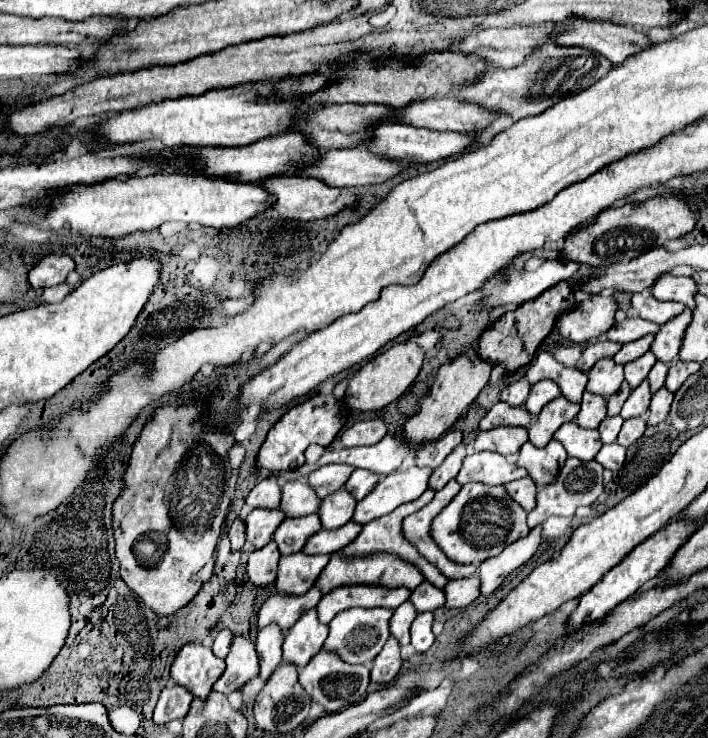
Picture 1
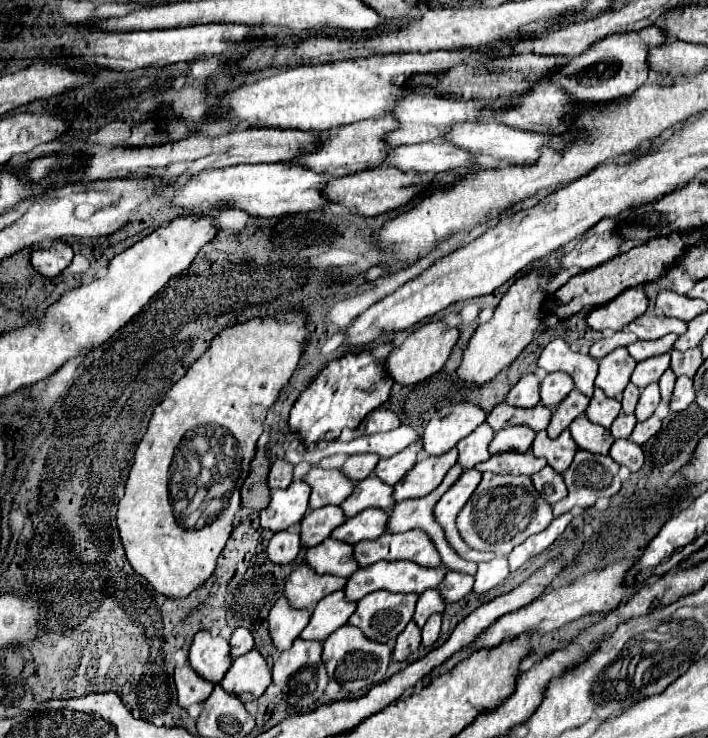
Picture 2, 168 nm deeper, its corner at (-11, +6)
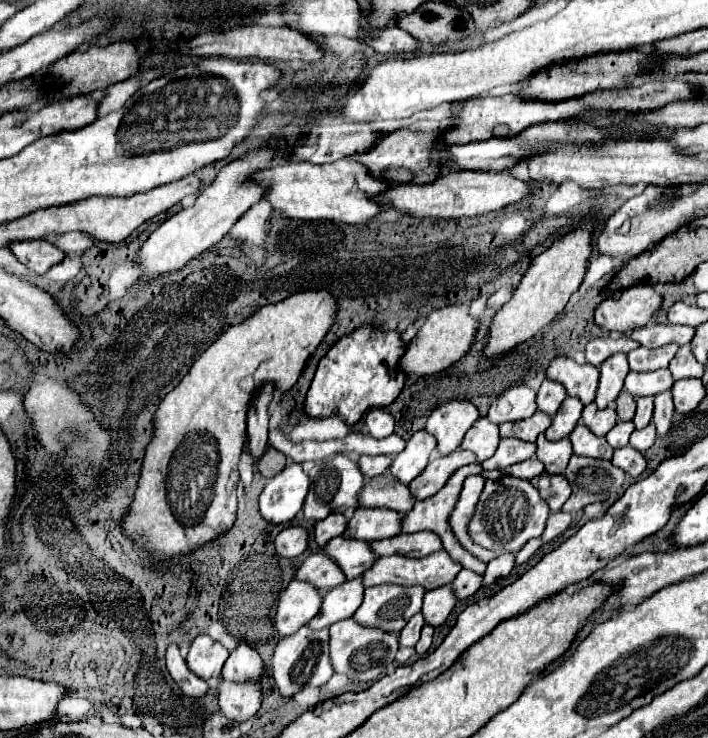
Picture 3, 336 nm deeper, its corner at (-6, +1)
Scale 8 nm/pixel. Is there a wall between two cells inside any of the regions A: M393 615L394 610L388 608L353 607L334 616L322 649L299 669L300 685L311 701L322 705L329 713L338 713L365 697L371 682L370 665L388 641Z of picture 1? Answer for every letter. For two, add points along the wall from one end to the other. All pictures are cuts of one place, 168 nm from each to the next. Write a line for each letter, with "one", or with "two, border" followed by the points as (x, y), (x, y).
A: two, border (322, 647), (335, 651), (348, 663), (363, 663), (369, 666)

